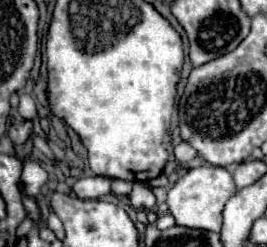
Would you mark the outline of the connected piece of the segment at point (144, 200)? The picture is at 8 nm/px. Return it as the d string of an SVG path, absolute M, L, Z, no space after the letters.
M133 183L133 191L131 191L131 197L129 197L133 209L143 209L143 211L149 211L155 207L155 195L151 189L143 187L141 183Z

